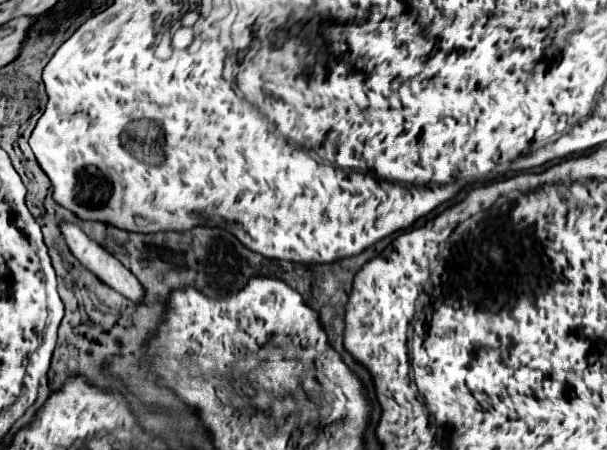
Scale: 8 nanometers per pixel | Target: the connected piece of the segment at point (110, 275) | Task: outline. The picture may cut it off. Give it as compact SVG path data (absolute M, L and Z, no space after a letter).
M60 224L62 234L72 250L72 254L88 268L92 270L102 282L106 282L110 288L120 292L132 302L142 302L146 296L144 286L136 280L136 276L130 274L128 268L124 268L112 254L108 254L104 248L100 248L94 240L90 240L80 226L76 224Z

